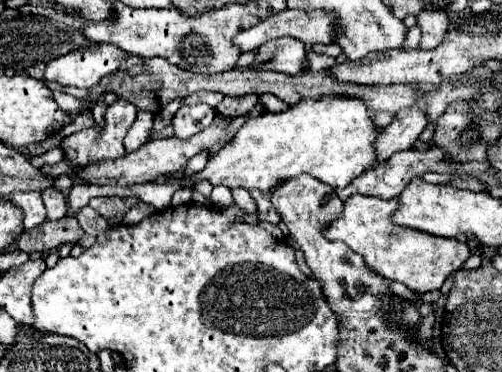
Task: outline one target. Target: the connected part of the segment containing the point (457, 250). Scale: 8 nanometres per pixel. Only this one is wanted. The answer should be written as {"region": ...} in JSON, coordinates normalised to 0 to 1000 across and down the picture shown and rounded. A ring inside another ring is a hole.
{"region":[[[699,524],[687,540],[679,583],[663,589],[643,632],[659,648],[683,648],[707,680],[723,685],[735,723],[763,739],[767,750],[799,755],[815,777],[831,788],[878,777],[882,755],[902,739],[938,685],[930,653],[914,653],[910,642],[863,637],[839,621],[819,621],[811,610],[787,610],[775,589],[787,562],[787,535],[755,535],[731,524]]]}

